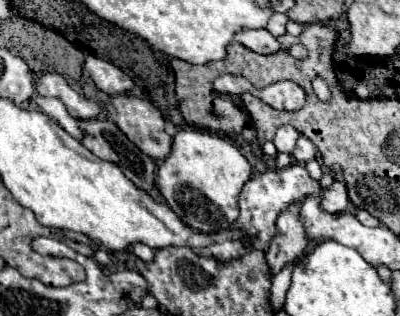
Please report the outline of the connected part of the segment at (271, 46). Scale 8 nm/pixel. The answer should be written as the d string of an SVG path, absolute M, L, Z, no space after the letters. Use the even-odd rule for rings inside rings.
M264 28L260 30L242 30L236 34L236 42L258 52L258 54L274 54L280 50L278 40Z

